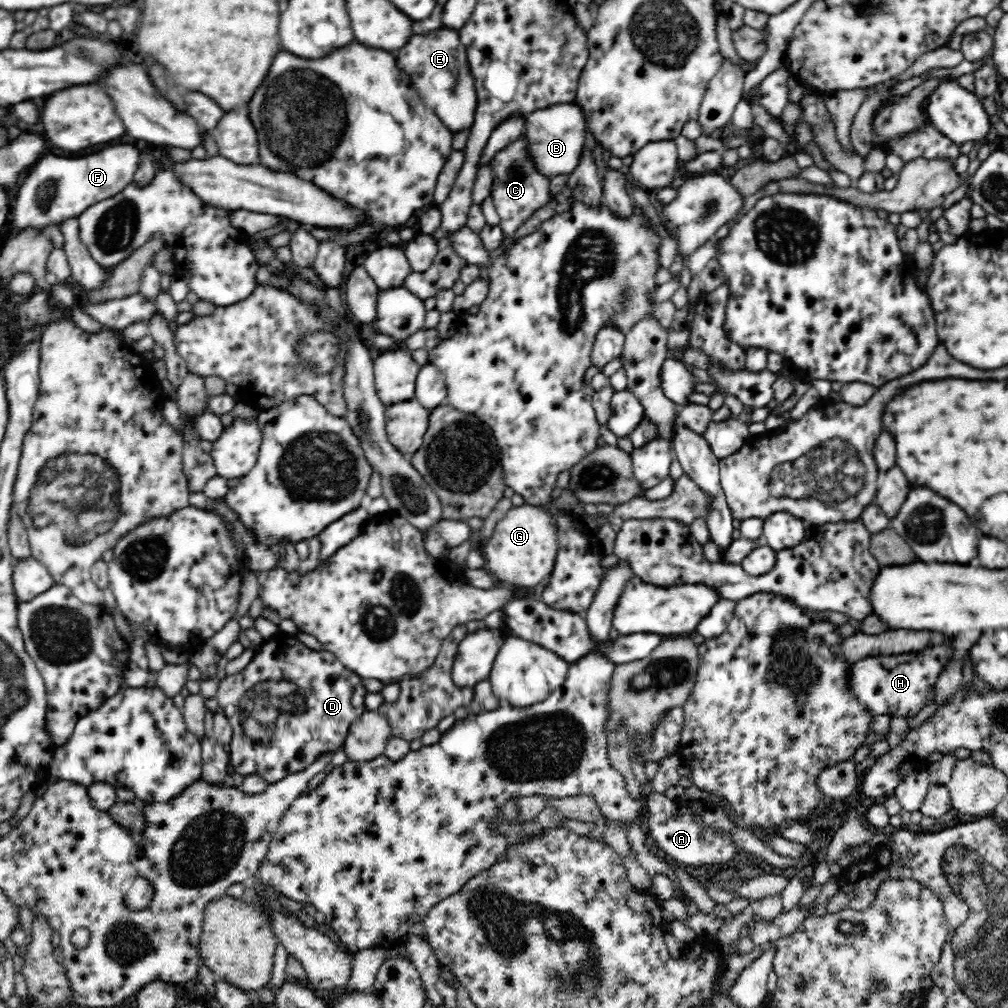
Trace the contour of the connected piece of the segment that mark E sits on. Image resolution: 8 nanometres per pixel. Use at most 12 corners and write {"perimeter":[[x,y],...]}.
{"perimeter":[[458,31],[415,33],[395,55],[419,100],[467,131],[476,89]]}

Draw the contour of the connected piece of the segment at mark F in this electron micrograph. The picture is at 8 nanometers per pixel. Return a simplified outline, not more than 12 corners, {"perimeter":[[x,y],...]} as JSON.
{"perimeter":[[140,150],[45,154],[22,180],[8,233],[45,230],[133,182]]}

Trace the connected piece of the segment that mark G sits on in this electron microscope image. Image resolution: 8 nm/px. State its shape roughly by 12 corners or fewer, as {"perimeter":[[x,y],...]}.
{"perimeter":[[512,506],[482,546],[497,582],[531,588],[559,551],[546,511]]}

